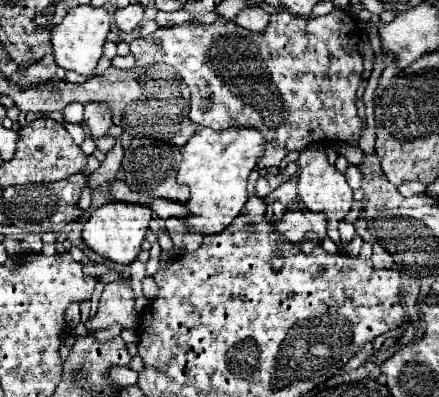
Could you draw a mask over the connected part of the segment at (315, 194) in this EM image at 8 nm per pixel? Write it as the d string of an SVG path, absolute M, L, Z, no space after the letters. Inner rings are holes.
M322 145L310 146L301 151L298 165L300 165L300 175L298 175L298 195L302 203L306 205L308 211L318 211L328 217L328 237L334 243L340 243L340 233L338 233L338 223L348 215L352 207L352 187L346 183L346 177L340 171L334 171L327 159L325 147Z

